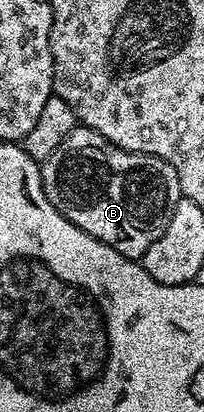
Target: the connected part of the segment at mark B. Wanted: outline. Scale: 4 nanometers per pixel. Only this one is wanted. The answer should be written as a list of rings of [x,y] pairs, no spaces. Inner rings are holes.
[[[81,124],[68,132],[64,144],[60,144],[60,148],[41,163],[40,169],[42,187],[48,200],[68,221],[88,232],[88,236],[135,260],[141,260],[144,252],[152,248],[152,243],[164,236],[164,228],[168,228],[168,220],[172,220],[172,212],[176,212],[176,204],[183,198],[180,180],[172,164],[151,154],[128,152],[100,136],[100,132]]]

